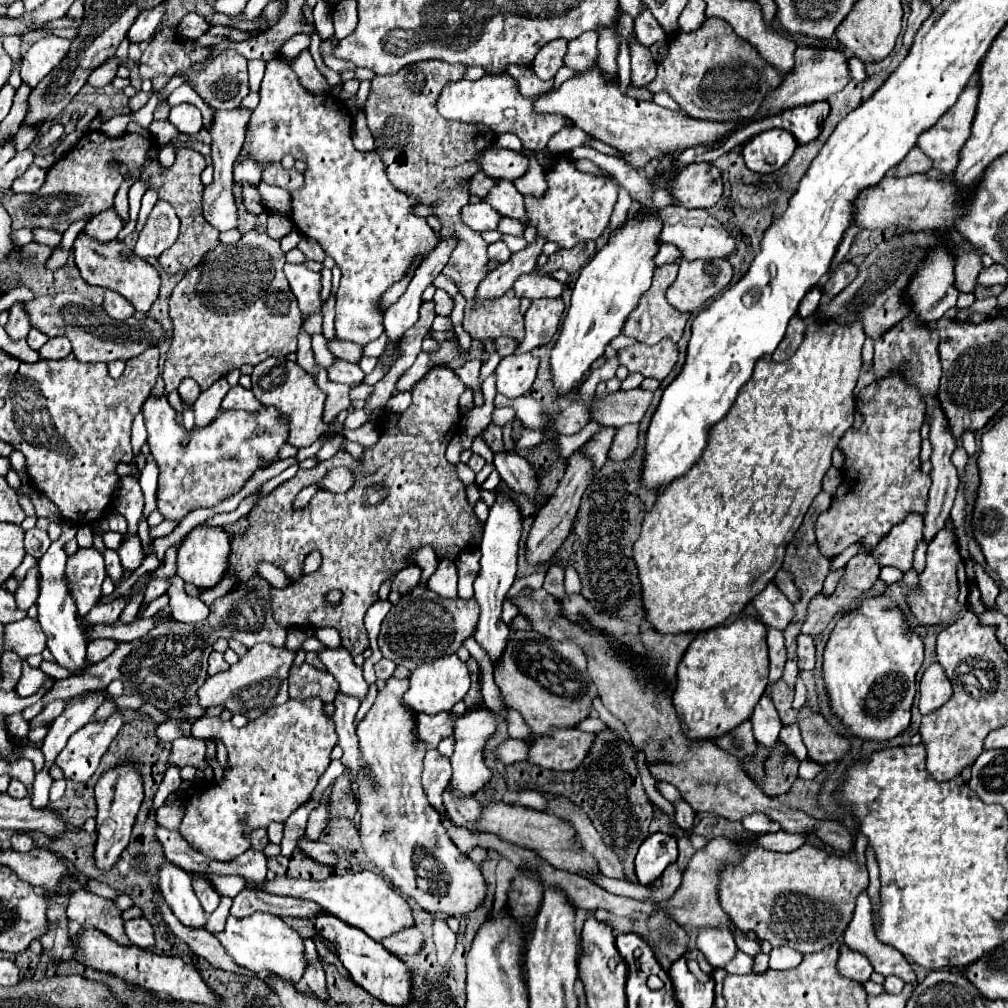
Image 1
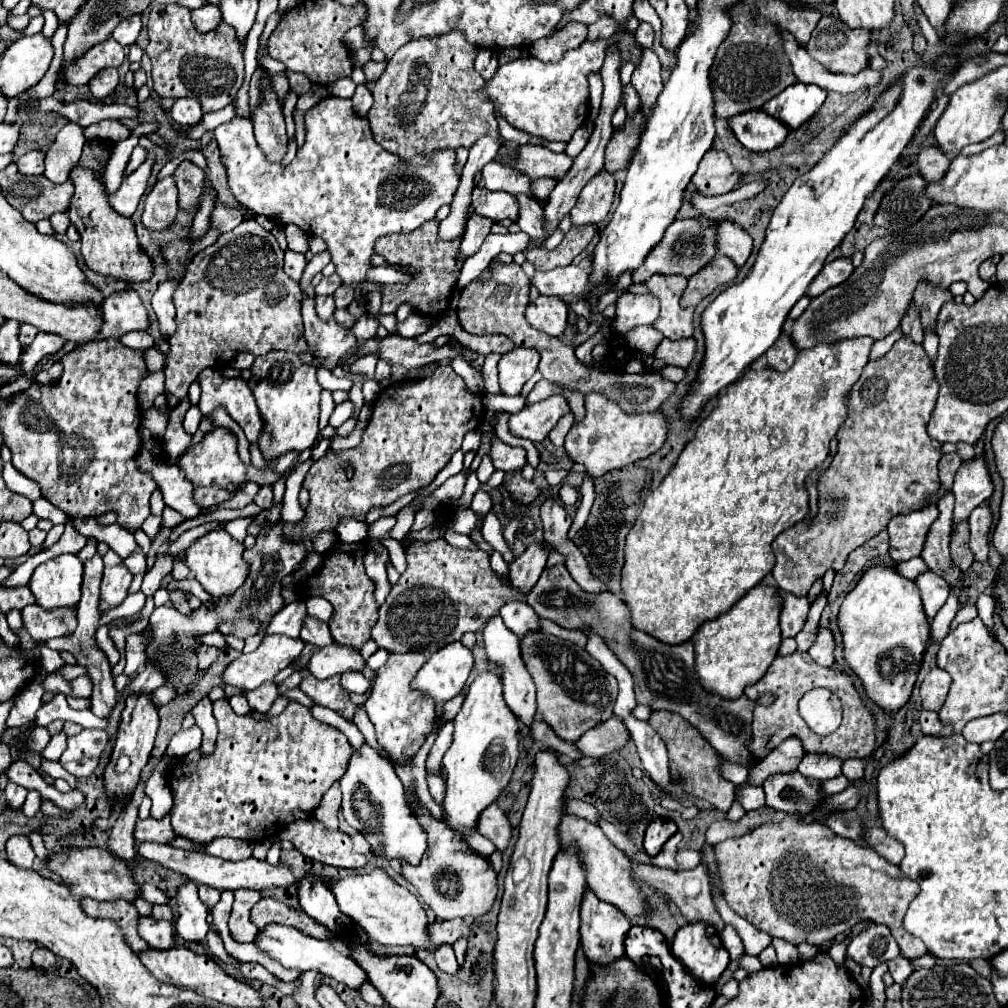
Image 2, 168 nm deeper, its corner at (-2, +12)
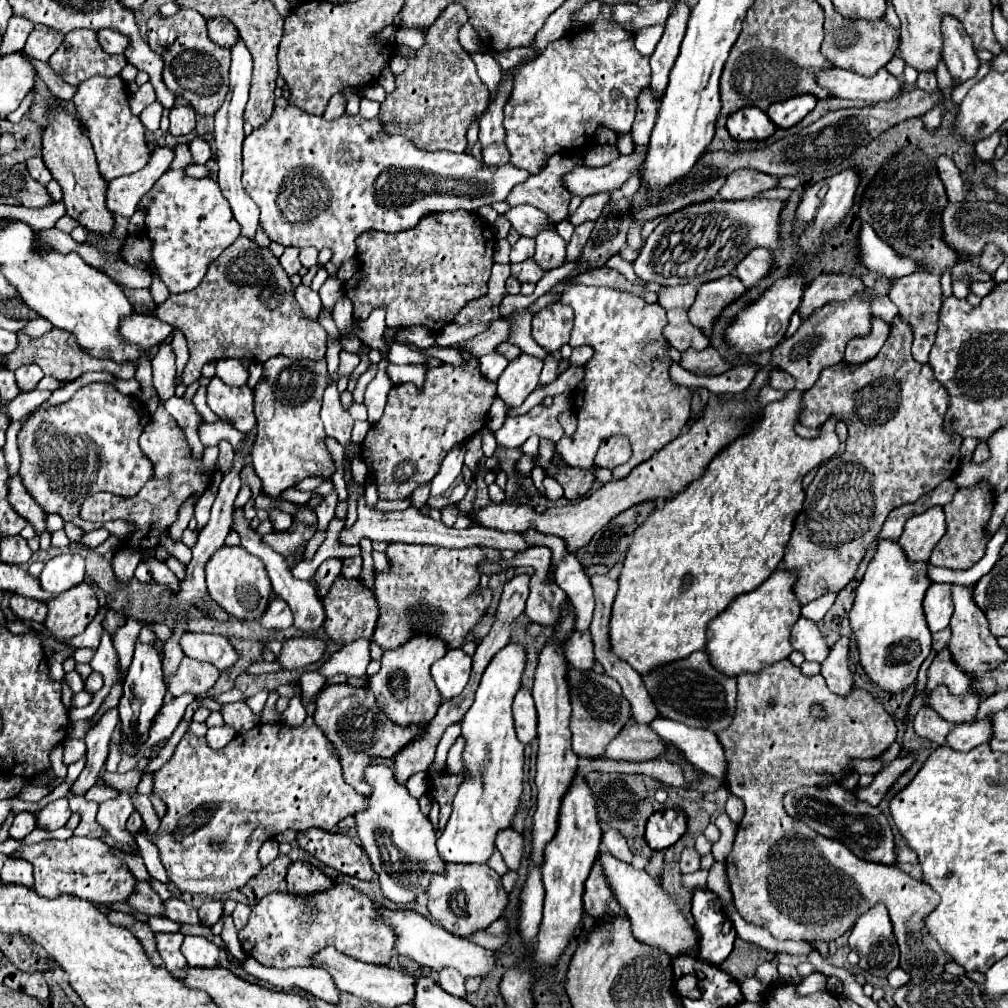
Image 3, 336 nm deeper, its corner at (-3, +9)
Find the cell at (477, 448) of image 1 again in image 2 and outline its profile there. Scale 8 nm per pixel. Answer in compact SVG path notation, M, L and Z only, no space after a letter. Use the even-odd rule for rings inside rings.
M489 454L485 455L482 458L482 468L479 468L478 479L482 484L486 483L489 477L492 475L495 470L492 459Z

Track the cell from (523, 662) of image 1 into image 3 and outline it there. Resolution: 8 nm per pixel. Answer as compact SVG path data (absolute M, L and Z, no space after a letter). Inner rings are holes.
M570 668L570 702L572 702L572 748L580 758L604 758L606 746L618 736L630 718L630 704L622 696L618 682L606 674L576 672Z

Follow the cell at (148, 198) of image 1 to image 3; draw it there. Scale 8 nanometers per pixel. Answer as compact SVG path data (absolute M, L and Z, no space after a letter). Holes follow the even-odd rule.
M196 136L192 142L190 142L190 150L192 150L192 156L198 164L206 164L212 156L212 150L210 150L210 144L208 140L204 140L202 136Z

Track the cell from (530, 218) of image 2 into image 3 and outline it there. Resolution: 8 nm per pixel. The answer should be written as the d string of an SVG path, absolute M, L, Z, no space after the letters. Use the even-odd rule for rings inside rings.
M554 226L546 228L544 232L540 232L540 236L536 236L534 262L546 272L566 264L566 242L556 234Z

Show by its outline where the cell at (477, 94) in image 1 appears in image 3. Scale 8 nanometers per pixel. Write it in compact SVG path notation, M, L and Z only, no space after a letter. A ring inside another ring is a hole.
M608 4L600 8L600 16L584 28L570 30L568 36L548 44L548 48L516 74L516 84L512 96L504 106L504 130L506 130L506 148L510 152L510 164L538 174L550 156L560 152L574 152L588 148L594 140L598 126L606 126L616 136L628 134L634 122L638 108L638 96L648 88L650 64L648 56L640 56L634 48L634 34L624 30L612 18Z

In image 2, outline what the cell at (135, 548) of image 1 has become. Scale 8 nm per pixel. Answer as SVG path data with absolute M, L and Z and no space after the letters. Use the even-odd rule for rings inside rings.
M143 551L131 553L131 555L125 559L125 565L129 567L129 571L131 571L135 577L143 577L143 569L147 569L147 565L145 565L145 553L143 553Z

